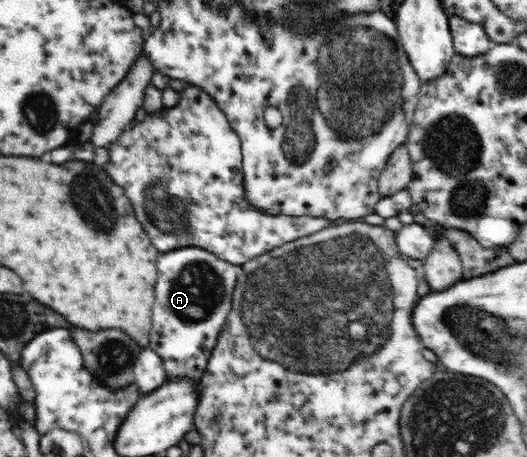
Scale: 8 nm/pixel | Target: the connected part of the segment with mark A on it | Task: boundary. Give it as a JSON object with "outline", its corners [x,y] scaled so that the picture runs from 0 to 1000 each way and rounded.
{"outline":[[[342,543],[300,565],[300,617],[296,617],[296,665],[288,670],[288,722],[283,759],[304,779],[317,818],[317,832],[362,827],[381,836],[391,818],[391,801],[410,757],[414,731],[429,709],[440,678],[440,639],[455,600],[455,582],[417,569],[408,556],[385,543]]]}

